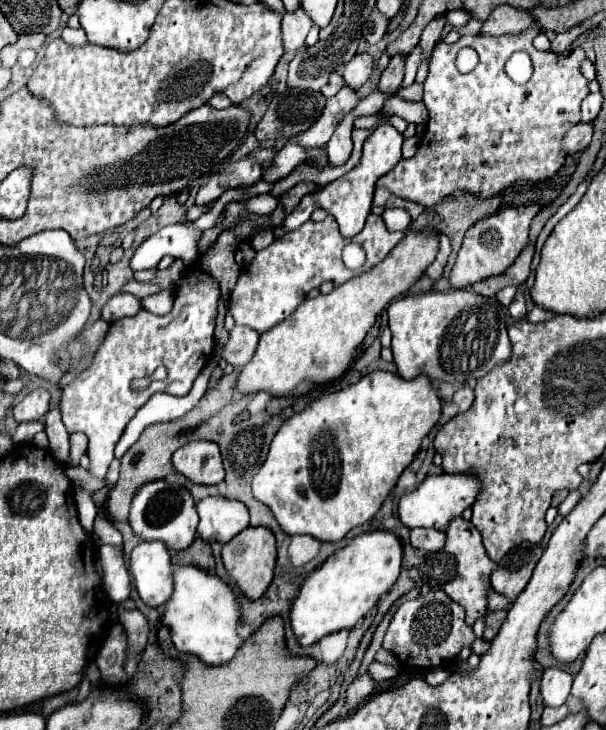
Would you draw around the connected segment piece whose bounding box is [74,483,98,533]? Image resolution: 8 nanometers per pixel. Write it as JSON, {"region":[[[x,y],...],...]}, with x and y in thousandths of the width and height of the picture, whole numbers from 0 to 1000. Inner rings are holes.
{"region":[[[122,662],[122,673],[125,673],[125,689],[129,689],[129,711],[132,711],[132,719],[142,725],[142,730],[152,730],[152,722],[155,722],[155,711],[162,705],[162,697],[155,695],[152,689],[152,681],[135,673],[125,662]]]}

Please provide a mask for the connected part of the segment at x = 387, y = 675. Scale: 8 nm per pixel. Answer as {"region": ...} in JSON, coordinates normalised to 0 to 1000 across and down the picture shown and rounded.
{"region":[[[617,905],[611,914],[607,914],[607,922],[620,930],[620,933],[637,933],[637,930],[650,930],[660,916],[650,914],[650,911],[637,911],[637,908],[624,908]]]}

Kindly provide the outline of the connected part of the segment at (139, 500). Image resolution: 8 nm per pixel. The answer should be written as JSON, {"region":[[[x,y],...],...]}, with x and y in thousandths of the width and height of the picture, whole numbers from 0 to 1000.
{"region":[[[257,659],[248,664],[231,667],[231,673],[221,678],[211,716],[218,727],[238,738],[238,741],[267,741],[277,752],[310,752],[310,747],[323,738],[323,719],[327,705],[317,686],[317,678],[294,664],[281,664],[274,659]]]}

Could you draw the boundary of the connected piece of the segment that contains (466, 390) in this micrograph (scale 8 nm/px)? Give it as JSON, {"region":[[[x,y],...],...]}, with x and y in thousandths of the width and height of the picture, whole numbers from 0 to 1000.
{"region":[[[766,527],[762,533],[756,533],[756,536],[749,538],[749,544],[746,544],[746,552],[756,555],[759,566],[772,563],[772,560],[779,558],[779,549],[782,549],[782,536],[779,536],[776,530],[769,530],[769,527]]]}

